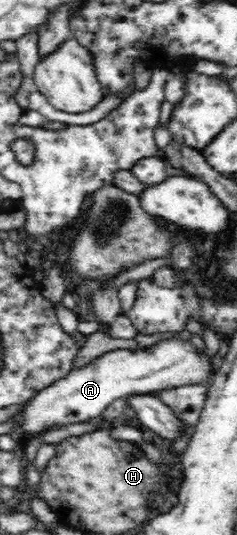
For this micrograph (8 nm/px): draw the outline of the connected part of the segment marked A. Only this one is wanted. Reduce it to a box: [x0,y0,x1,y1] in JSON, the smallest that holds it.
[16,338,219,433]

